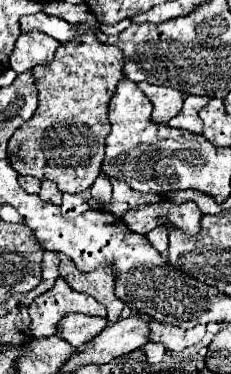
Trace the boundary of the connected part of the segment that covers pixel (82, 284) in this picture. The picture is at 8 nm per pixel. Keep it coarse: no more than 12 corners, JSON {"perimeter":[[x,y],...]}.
{"perimeter":[[60,254],[60,276],[94,296],[116,322],[124,302],[114,296],[114,268],[78,272]]}

